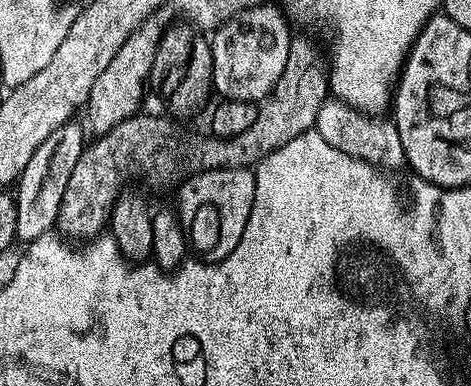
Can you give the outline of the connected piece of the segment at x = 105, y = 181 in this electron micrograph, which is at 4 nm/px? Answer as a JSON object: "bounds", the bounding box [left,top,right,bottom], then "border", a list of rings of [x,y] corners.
{"bounds":[58,34,329,241],"border":[[[296,34],[289,45],[289,57],[285,60],[285,69],[281,72],[281,78],[272,89],[270,95],[258,104],[259,112],[257,121],[245,129],[245,133],[239,133],[237,137],[218,139],[216,135],[204,134],[204,139],[198,139],[191,135],[188,139],[178,139],[175,136],[175,127],[170,123],[170,118],[162,119],[159,115],[143,115],[137,113],[131,119],[121,121],[121,125],[113,125],[105,135],[100,135],[94,141],[88,142],[80,150],[75,167],[69,173],[69,185],[65,185],[65,197],[61,197],[61,209],[59,210],[58,230],[71,241],[90,241],[100,234],[108,226],[111,218],[111,210],[117,201],[117,197],[125,189],[123,183],[134,175],[140,175],[148,179],[153,186],[159,187],[167,183],[171,175],[183,175],[182,177],[198,175],[200,171],[212,171],[213,169],[237,169],[238,167],[254,168],[269,153],[281,149],[281,145],[289,145],[293,137],[301,137],[301,133],[312,130],[317,121],[317,113],[321,113],[321,105],[329,97],[329,59],[323,51],[311,39]]]}

